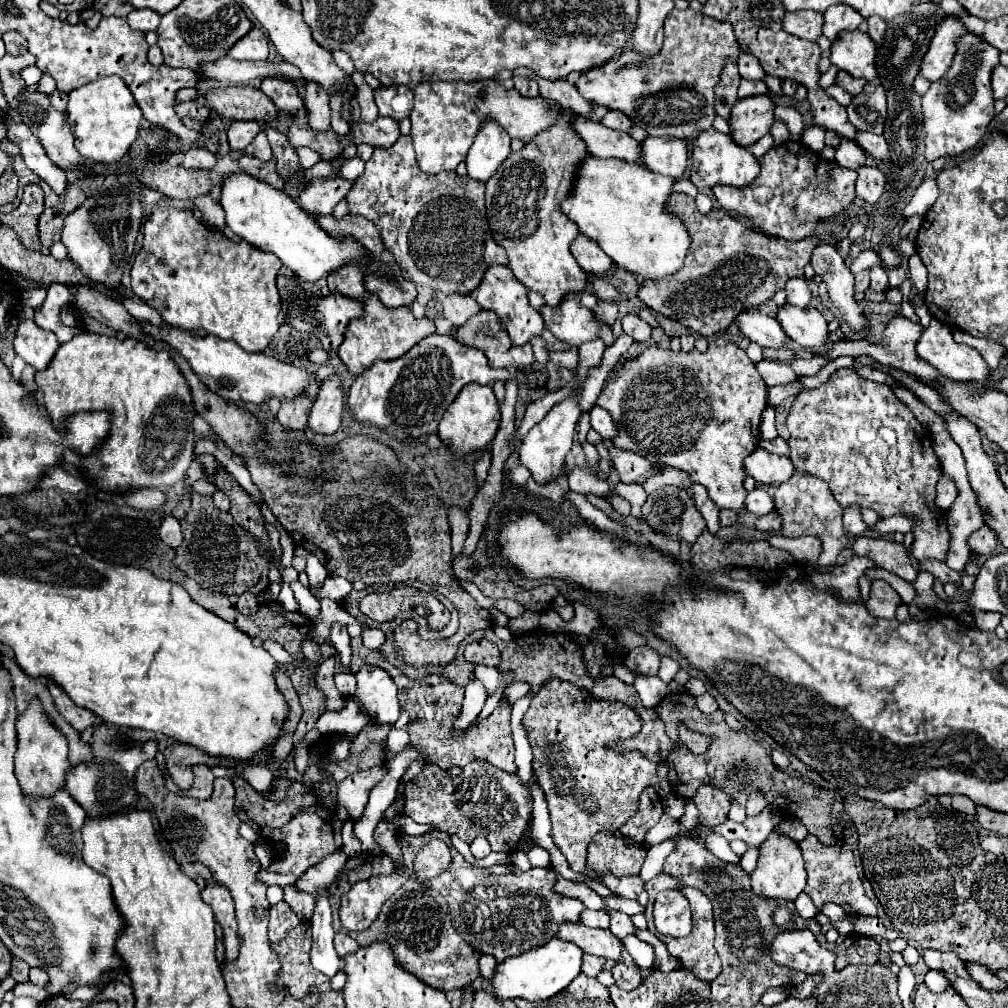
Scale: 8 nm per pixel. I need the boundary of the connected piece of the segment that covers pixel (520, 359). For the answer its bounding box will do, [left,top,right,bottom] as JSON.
[456,310,536,370]

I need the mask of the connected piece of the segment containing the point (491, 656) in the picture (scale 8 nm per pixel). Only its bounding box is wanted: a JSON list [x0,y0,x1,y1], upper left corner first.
[464,638,500,666]

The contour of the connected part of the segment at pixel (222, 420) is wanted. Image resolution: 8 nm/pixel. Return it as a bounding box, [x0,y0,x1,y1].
[72,286,492,664]

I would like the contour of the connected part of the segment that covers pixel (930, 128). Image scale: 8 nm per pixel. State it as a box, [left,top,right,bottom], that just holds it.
[922,32,1000,162]

